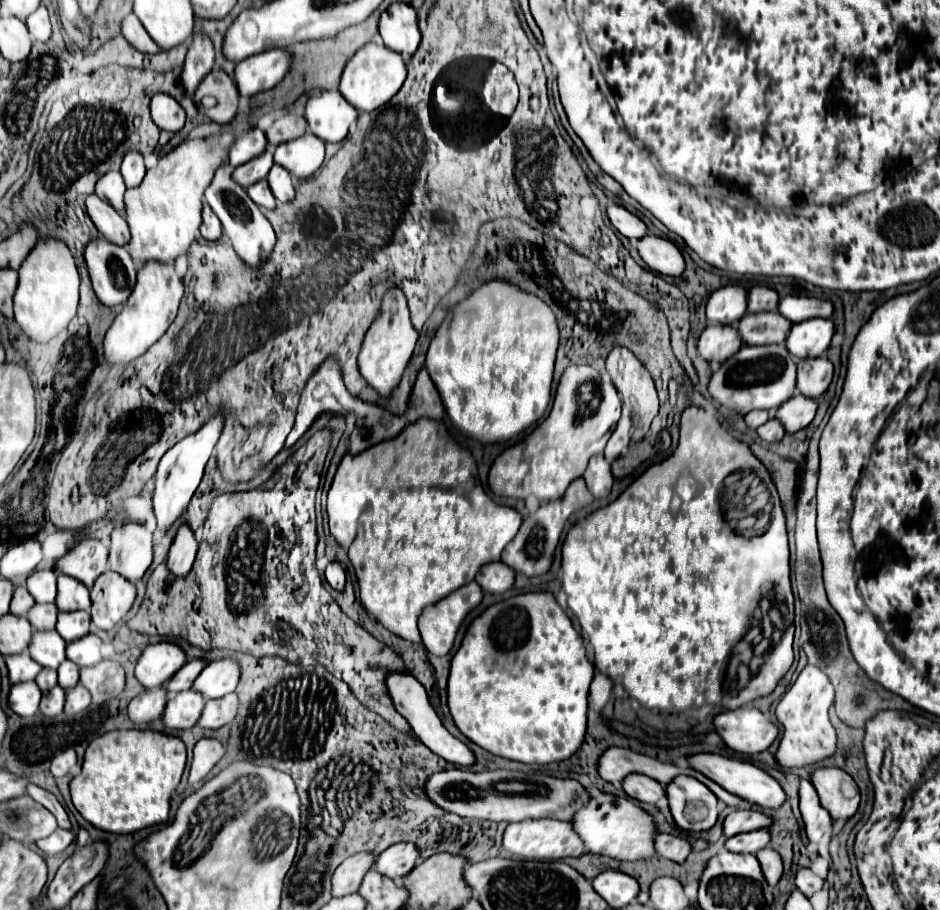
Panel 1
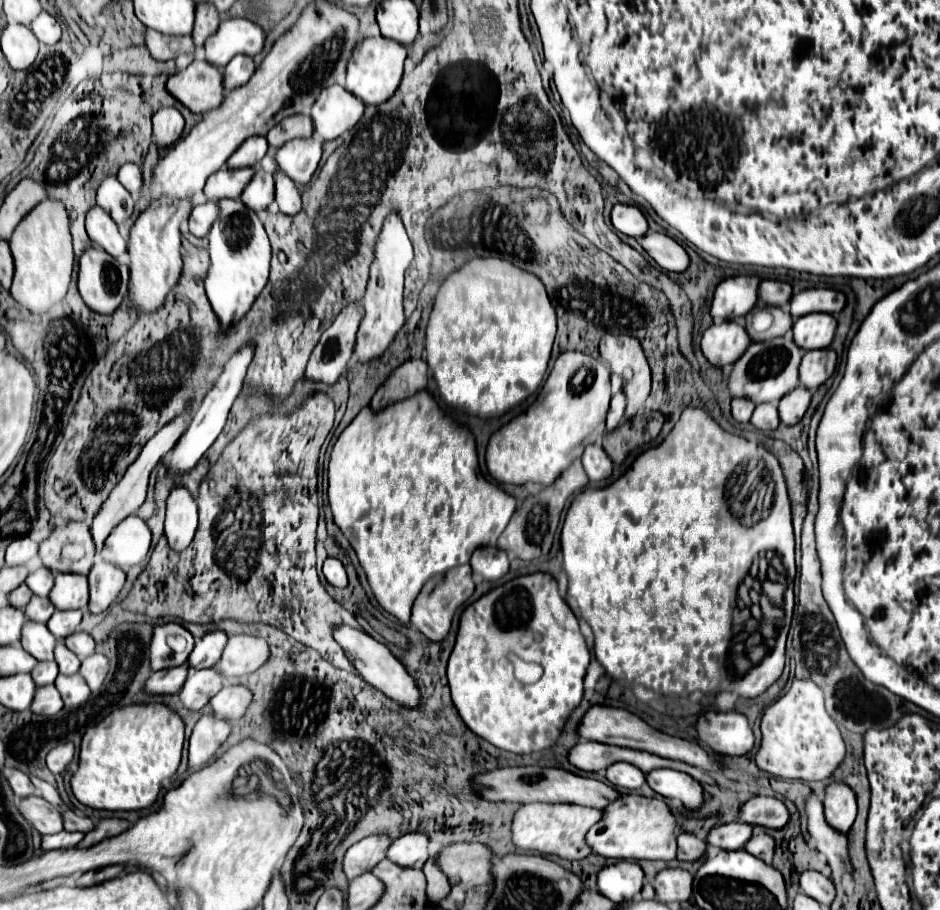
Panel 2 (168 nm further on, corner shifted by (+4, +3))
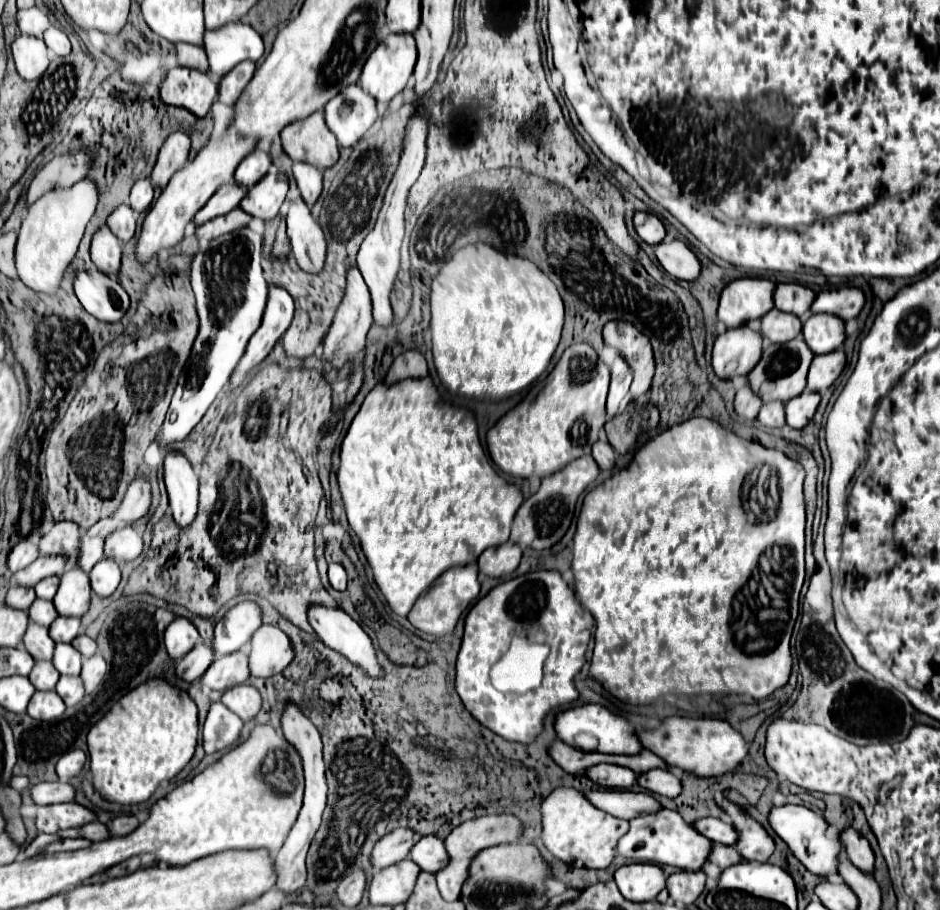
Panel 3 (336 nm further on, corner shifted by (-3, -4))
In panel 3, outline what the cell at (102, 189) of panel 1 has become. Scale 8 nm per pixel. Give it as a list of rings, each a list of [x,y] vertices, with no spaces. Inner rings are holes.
[[[123,203],[119,205],[109,217],[107,217],[107,225],[109,229],[121,239],[121,241],[129,241],[135,235],[135,227],[137,227],[137,215],[131,209],[131,205]]]

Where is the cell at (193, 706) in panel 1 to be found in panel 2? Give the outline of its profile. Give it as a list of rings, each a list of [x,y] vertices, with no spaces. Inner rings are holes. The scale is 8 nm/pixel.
[[[216,668],[192,670],[188,674],[188,680],[184,682],[180,700],[190,710],[202,710],[222,686],[224,686],[224,680]]]

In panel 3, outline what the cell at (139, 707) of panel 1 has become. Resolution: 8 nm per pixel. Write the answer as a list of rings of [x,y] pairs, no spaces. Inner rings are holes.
[[[201,643],[175,663],[175,677],[183,679],[187,683],[193,683],[207,671],[211,661],[213,661],[213,649],[209,645]]]

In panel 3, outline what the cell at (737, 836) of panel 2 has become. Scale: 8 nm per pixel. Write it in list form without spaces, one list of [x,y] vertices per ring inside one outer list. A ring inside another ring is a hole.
[[[707,817],[707,819],[699,819],[695,823],[695,829],[711,839],[713,843],[721,843],[721,845],[731,845],[735,847],[735,843],[739,841],[739,833],[735,831],[735,827],[731,823],[725,823],[721,819],[713,819],[713,817]]]

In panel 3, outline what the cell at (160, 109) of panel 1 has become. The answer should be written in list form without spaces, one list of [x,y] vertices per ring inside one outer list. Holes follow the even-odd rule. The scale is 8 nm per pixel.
[[[181,131],[171,133],[167,137],[167,141],[163,143],[157,163],[153,167],[153,177],[151,177],[153,185],[165,187],[169,183],[171,175],[187,161],[189,149],[191,149],[191,139],[187,133],[181,133]]]

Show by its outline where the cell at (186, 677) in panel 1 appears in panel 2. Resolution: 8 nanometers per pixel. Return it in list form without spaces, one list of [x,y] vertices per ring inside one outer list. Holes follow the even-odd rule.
[[[212,630],[212,632],[206,632],[196,644],[194,644],[194,650],[188,658],[188,664],[192,668],[212,668],[218,664],[222,652],[224,652],[224,646],[228,642],[228,634],[224,630]]]

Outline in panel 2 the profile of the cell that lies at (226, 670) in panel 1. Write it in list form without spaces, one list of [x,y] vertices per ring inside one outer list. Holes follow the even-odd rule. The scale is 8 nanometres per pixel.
[[[236,634],[230,636],[230,642],[224,648],[224,656],[216,664],[216,670],[224,678],[232,678],[232,674],[252,674],[264,666],[268,658],[270,646],[264,638],[252,634]]]

